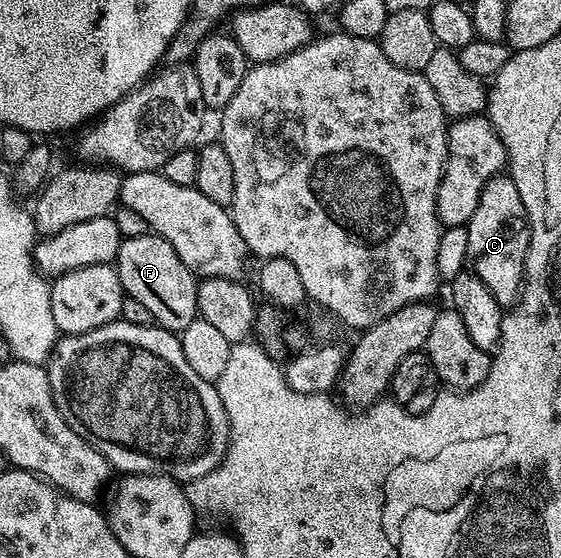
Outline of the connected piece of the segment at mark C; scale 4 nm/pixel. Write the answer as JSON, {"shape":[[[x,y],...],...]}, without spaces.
{"shape":[[[508,175],[492,178],[480,195],[480,203],[476,211],[472,211],[472,219],[466,225],[468,235],[469,272],[479,277],[481,283],[488,287],[498,306],[510,307],[518,300],[522,291],[522,282],[526,275],[526,256],[530,246],[530,227],[526,219],[524,199],[520,199],[520,191],[516,191],[516,183]]]}

